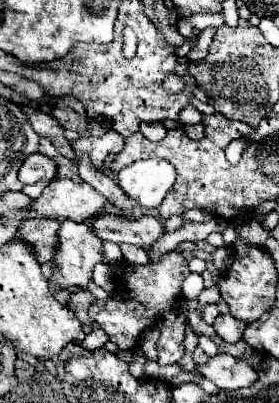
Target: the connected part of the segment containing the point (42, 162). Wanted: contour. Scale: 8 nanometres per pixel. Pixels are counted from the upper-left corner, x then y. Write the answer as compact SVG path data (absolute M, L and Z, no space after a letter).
M35 152L31 154L23 166L19 168L19 180L21 184L35 184L39 180L51 180L55 178L57 174L57 164L53 158L41 154L41 152Z

